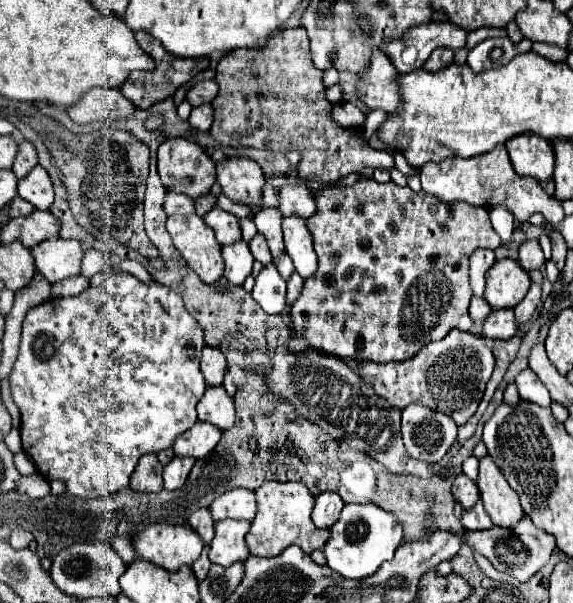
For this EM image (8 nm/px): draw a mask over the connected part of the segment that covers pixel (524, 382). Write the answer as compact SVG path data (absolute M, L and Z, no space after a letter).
M524 369L516 375L516 385L520 391L520 397L526 401L534 401L542 407L550 407L552 399L546 389L546 385L538 379L538 375L532 369Z

